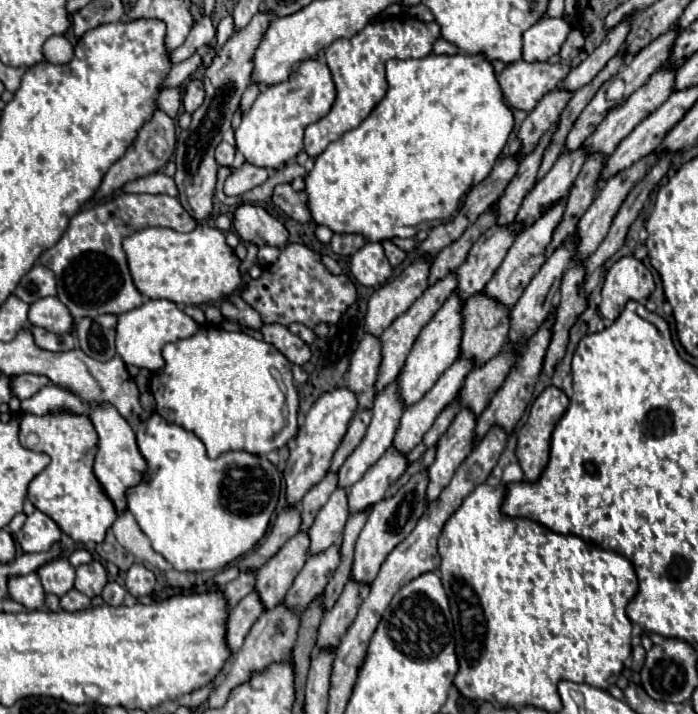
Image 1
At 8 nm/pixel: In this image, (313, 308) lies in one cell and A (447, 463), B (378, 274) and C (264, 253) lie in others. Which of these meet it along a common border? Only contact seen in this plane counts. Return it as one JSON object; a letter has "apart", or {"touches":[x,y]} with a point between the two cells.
{"A":"apart","B":{"touches":[352,278]},"C":{"touches":[273,263]}}

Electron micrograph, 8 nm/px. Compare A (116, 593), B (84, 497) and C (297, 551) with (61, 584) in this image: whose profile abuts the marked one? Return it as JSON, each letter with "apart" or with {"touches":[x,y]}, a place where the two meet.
{"A":"apart","B":"apart","C":"apart"}

